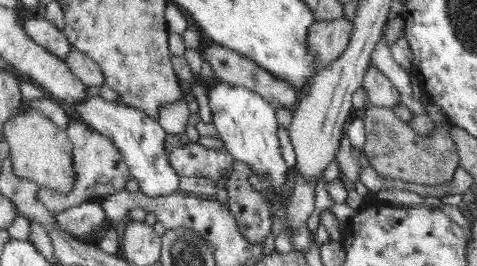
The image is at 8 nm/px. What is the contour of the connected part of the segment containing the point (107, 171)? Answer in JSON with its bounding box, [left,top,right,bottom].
[40,123,131,214]

